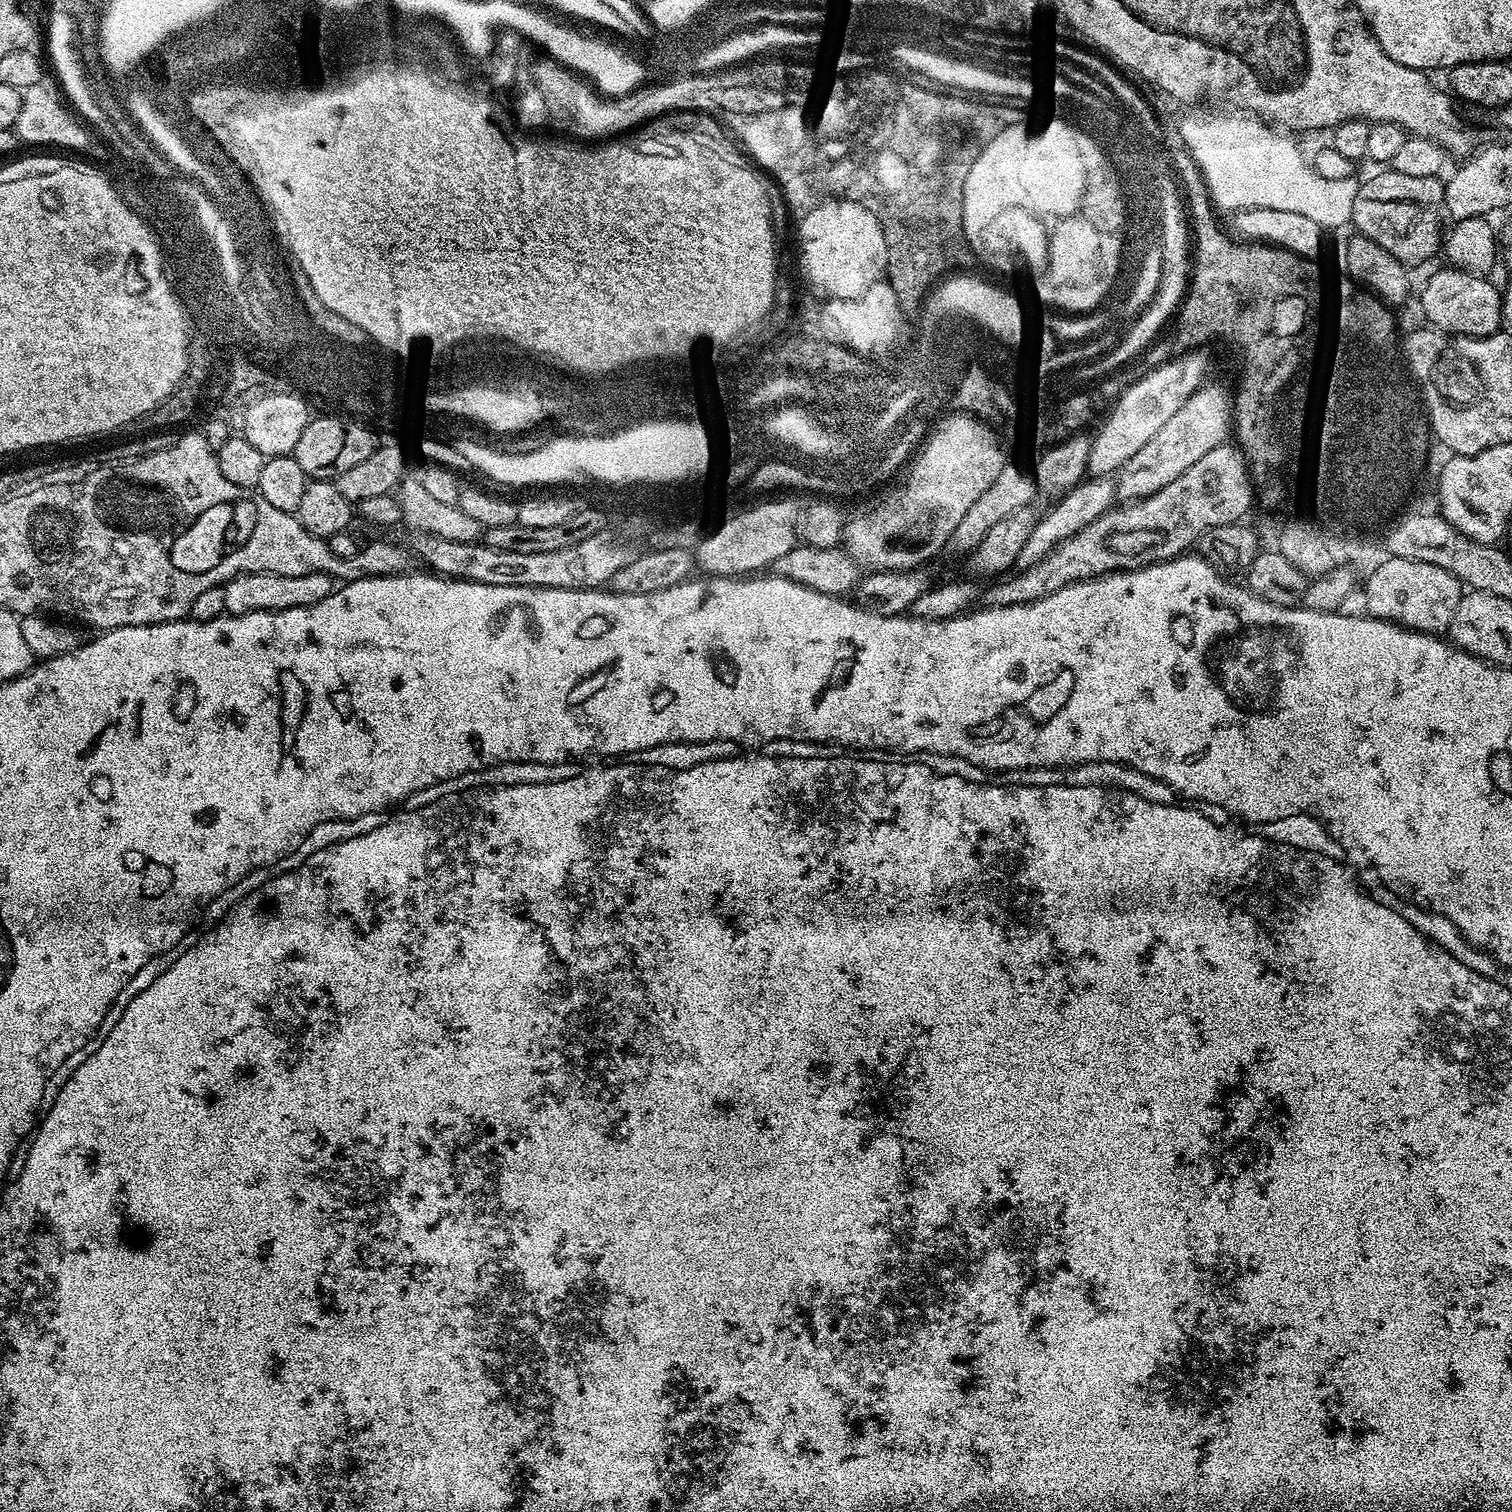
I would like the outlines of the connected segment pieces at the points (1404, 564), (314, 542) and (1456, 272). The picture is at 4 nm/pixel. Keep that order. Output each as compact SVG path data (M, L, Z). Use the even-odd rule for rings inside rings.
M1401 556L1383 563L1363 584L1367 615L1399 624L1401 628L1410 628L1413 632L1429 634L1440 634L1447 629L1462 595L1460 580L1442 570L1442 566L1414 562Z
M266 498L260 502L260 524L248 532L248 544L236 556L236 576L244 572L269 572L270 574L286 574L301 576L321 572L332 577L336 582L361 580L371 576L399 576L413 567L414 556L407 547L391 544L388 540L376 540L349 556L335 556L327 539L310 534L301 526L291 512L283 512L270 506Z
M1443 266L1424 284L1420 292L1420 308L1429 325L1433 328L1440 328L1444 332L1451 332L1454 336L1492 336L1495 332L1501 331L1502 317L1500 306L1502 303L1501 293L1488 280L1483 280L1483 275L1472 270Z

